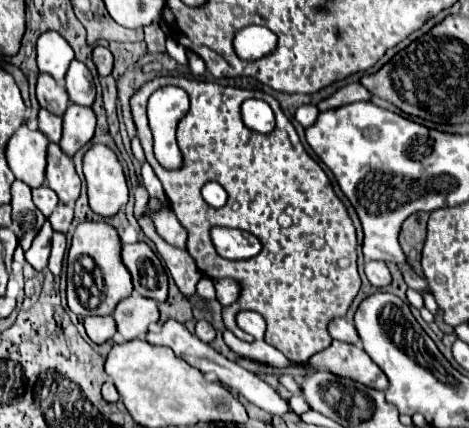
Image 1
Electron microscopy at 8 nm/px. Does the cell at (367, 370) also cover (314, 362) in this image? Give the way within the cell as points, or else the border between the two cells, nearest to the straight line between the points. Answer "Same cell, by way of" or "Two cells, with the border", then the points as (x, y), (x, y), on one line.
Same cell, by way of (353, 363)

